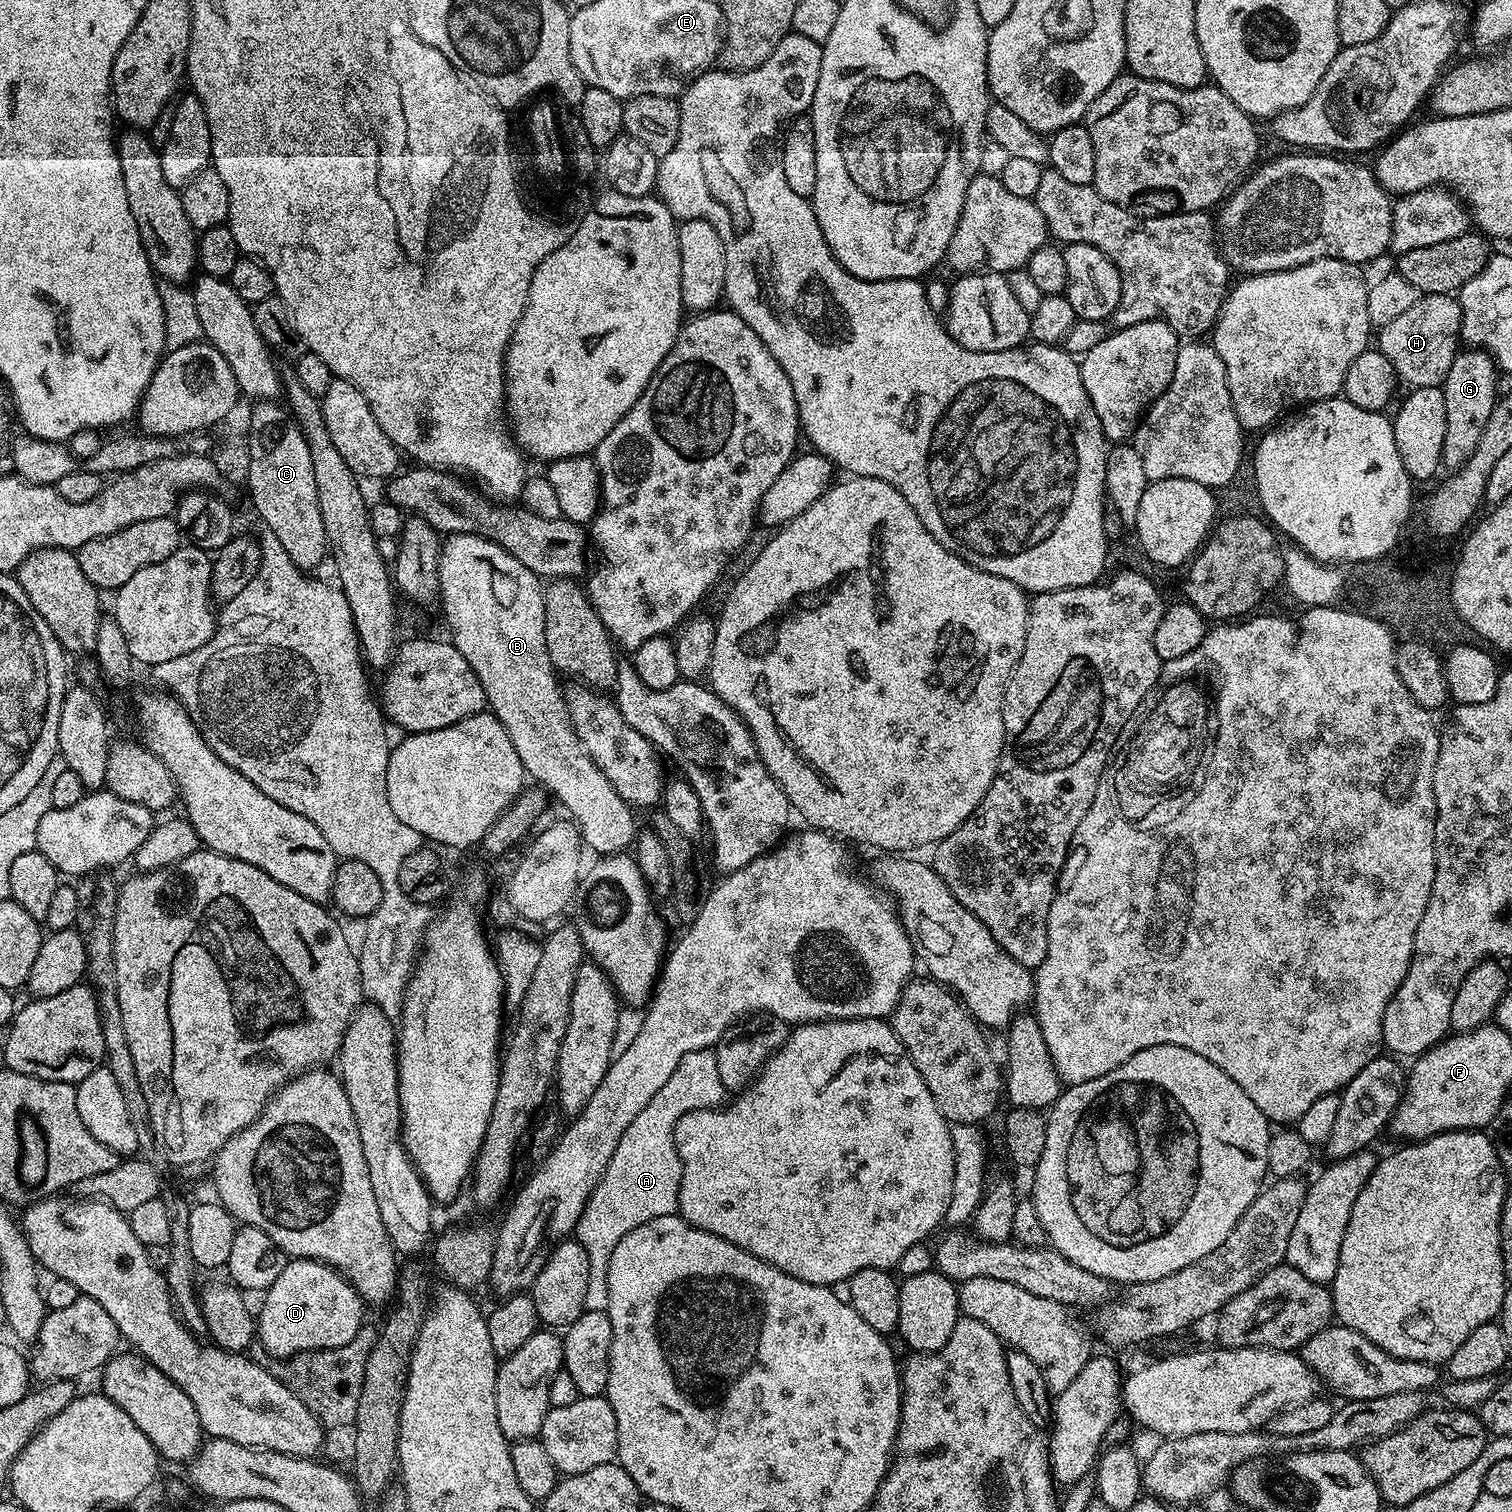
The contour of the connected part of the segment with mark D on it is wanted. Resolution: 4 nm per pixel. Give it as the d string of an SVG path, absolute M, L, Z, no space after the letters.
M289 1259L288 1265L278 1274L268 1291L263 1293L260 1312L256 1316L256 1335L272 1358L297 1356L299 1352L321 1352L323 1348L341 1348L346 1342L353 1340L365 1327L364 1311L366 1305L358 1290L342 1273L317 1260Z

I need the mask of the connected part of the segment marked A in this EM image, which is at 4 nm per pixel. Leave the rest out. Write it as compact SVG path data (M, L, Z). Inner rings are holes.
M715 1051L688 1052L678 1070L670 1074L666 1086L646 1102L646 1110L626 1126L614 1158L606 1166L606 1174L590 1194L584 1212L578 1218L574 1239L590 1258L590 1282L586 1282L586 1312L607 1312L610 1306L608 1267L614 1246L630 1230L659 1216L671 1216L678 1209L678 1190L682 1182L682 1162L674 1146L674 1126L688 1112L715 1108L726 1100L722 1078L718 1078L718 1058ZM725 1096L725 1097L724 1097Z

